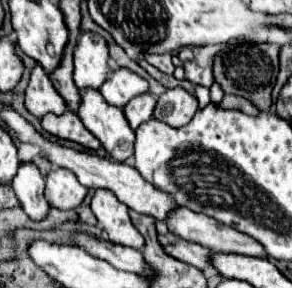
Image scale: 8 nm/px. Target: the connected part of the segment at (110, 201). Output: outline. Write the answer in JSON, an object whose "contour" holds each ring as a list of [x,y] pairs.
{"contour":[[[105,188],[95,190],[93,200],[91,200],[91,210],[97,216],[101,228],[109,234],[111,242],[131,246],[131,248],[143,246],[143,236],[131,224],[127,206],[115,200],[115,194],[105,192]]]}

